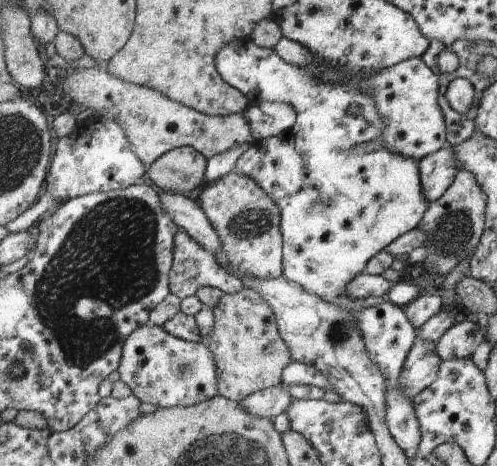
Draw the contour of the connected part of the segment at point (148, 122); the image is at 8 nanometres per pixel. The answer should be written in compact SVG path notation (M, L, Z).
M107 64L80 66L79 69L69 71L68 78L63 80L63 90L77 107L85 108L85 111L95 111L94 116L100 119L119 121L119 125L127 133L127 139L133 145L133 150L148 166L161 159L165 153L183 146L197 148L209 160L235 146L254 142L252 124L244 112L225 116L201 113L161 95L155 89L113 77Z

